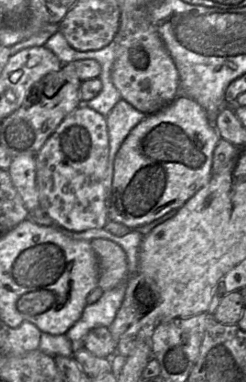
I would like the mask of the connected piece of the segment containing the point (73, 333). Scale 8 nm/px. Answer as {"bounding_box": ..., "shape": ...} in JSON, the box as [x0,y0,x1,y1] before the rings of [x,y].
{"bounding_box":[66,279,128,352],"shape":[[[128,279],[105,291],[98,301],[85,307],[81,318],[66,333],[73,352],[84,347],[84,339],[92,329],[111,326],[122,305],[127,283]]]}

